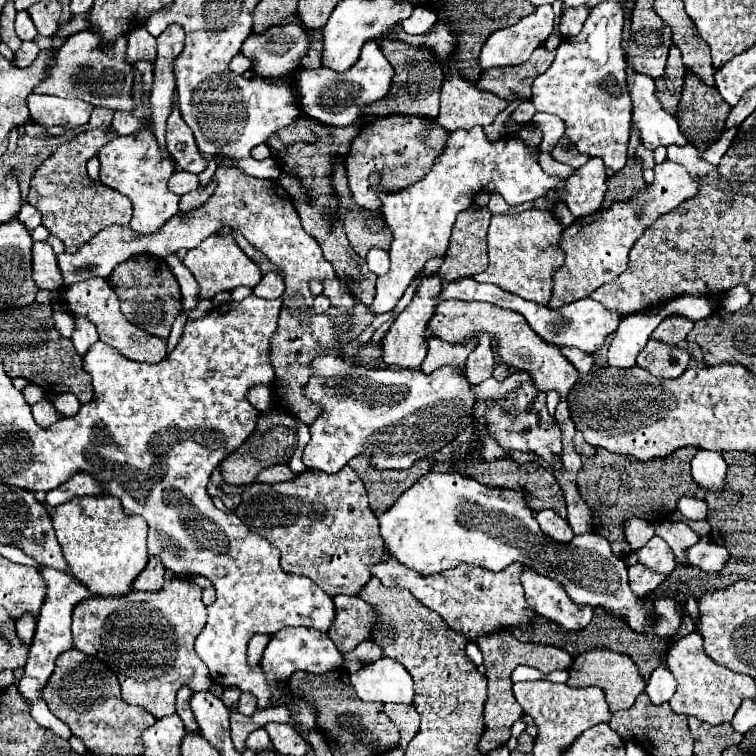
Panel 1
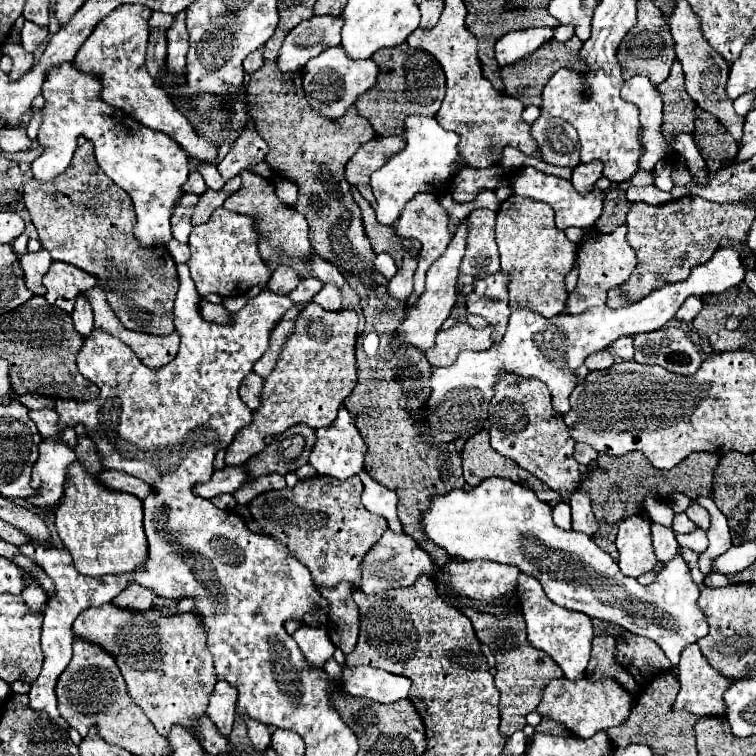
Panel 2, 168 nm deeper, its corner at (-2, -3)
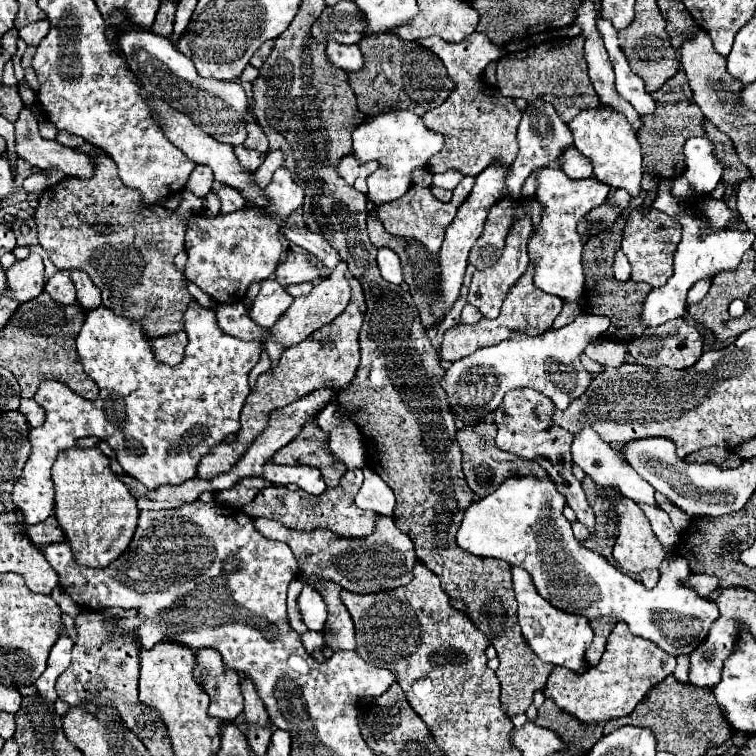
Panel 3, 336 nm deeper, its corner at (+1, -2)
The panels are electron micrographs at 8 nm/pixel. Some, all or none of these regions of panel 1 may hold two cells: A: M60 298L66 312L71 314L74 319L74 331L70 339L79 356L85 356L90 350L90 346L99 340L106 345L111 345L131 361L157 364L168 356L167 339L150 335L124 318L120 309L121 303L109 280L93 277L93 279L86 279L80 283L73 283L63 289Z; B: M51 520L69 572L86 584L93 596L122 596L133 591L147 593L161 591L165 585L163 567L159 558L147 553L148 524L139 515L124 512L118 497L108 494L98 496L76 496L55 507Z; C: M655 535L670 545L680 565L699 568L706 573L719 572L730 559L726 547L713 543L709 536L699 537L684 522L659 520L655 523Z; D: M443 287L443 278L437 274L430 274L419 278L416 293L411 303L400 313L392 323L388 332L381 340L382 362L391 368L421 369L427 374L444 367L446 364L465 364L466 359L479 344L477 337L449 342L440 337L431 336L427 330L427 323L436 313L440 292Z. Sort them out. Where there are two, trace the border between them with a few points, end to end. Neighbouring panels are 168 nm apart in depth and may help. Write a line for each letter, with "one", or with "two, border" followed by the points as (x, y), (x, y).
A: two, border (73, 317), (82, 316), (87, 318), (95, 327), (99, 339)
B: two, border (149, 556), (140, 573), (130, 584), (131, 591)
C: two, border (700, 537), (686, 551), (689, 565)
D: two, border (428, 334), (426, 338), (427, 351), (419, 368)

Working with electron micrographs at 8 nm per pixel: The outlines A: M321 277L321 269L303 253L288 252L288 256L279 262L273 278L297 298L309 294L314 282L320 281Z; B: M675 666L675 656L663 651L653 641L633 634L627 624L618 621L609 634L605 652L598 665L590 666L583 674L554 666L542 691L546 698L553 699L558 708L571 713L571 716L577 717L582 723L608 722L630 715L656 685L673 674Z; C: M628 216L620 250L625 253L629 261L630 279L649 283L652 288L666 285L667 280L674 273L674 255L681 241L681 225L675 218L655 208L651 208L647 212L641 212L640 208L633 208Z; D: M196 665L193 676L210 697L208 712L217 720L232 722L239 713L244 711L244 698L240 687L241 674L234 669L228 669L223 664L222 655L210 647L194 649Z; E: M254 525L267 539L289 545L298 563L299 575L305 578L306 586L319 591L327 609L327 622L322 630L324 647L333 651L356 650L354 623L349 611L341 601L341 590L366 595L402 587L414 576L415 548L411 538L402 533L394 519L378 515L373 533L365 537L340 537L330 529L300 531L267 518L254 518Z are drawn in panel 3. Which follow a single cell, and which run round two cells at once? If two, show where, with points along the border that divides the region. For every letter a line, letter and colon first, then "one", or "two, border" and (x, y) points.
A: two, border (313, 283), (310, 281), (296, 282), (285, 287)
B: one
C: one
D: one
E: two, border (305, 579), (310, 575), (314, 575), (322, 579), (331, 580), (342, 589)

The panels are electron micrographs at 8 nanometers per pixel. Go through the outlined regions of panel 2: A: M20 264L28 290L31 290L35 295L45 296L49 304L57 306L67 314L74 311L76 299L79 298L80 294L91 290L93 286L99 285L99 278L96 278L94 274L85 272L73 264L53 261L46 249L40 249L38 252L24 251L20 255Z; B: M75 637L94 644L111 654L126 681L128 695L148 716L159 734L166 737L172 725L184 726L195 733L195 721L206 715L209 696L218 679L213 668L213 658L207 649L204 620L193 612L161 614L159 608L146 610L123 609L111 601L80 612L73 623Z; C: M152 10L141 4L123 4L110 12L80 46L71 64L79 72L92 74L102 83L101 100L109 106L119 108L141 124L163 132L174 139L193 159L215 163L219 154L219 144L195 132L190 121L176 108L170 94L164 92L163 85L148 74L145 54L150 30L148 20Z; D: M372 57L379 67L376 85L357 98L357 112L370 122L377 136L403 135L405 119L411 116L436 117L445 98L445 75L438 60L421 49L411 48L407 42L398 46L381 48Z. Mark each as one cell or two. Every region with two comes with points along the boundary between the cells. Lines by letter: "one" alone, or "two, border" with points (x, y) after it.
A: two, border (52, 260), (42, 279), (45, 295)
B: one
C: one
D: one

